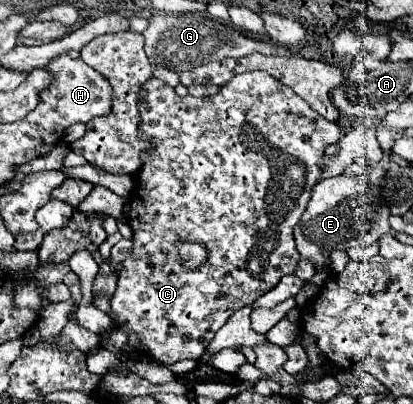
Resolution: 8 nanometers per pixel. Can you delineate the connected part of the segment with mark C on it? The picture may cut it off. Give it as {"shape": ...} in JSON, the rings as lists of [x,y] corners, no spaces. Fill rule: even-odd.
{"shape":[[[251,71],[235,75],[227,85],[221,87],[221,91],[213,97],[179,97],[169,85],[165,85],[161,79],[149,79],[143,89],[139,91],[139,111],[141,111],[141,135],[155,139],[155,149],[143,155],[143,167],[139,171],[137,187],[131,195],[131,211],[129,211],[129,225],[133,227],[133,253],[129,259],[123,261],[123,269],[117,273],[117,289],[111,299],[111,317],[113,327],[121,329],[129,337],[131,347],[139,347],[145,343],[145,353],[153,357],[155,361],[163,365],[177,363],[181,359],[199,359],[203,351],[207,349],[207,343],[213,339],[213,335],[227,323],[227,319],[239,311],[245,305],[251,305],[257,297],[271,291],[283,275],[293,275],[299,265],[299,251],[293,241],[293,227],[301,219],[313,185],[321,179],[321,167],[323,167],[323,151],[331,143],[339,143],[341,129],[337,123],[327,121],[317,111],[309,107],[305,99],[301,99],[289,85],[283,85],[279,79],[271,77],[263,71]],[[179,241],[199,241],[201,245],[207,245],[207,261],[199,265],[199,269],[183,269],[183,261],[179,261],[179,251],[175,245]]]}

